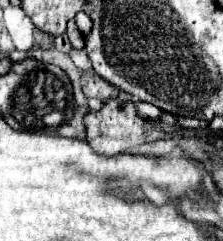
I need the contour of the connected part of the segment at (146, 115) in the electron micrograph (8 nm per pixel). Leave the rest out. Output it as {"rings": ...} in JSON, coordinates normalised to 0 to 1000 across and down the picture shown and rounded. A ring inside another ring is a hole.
{"rings":[[[601,423],[601,440],[619,456],[619,481],[646,490],[646,498],[709,498],[726,481],[726,465],[700,440],[673,440],[673,432],[646,432],[646,423]]]}

